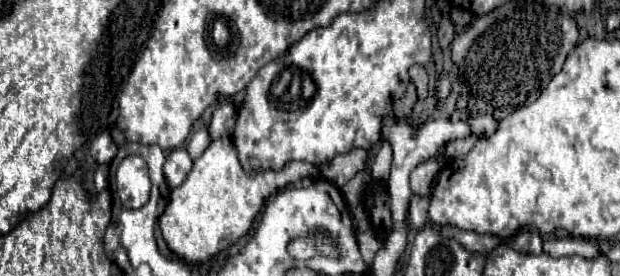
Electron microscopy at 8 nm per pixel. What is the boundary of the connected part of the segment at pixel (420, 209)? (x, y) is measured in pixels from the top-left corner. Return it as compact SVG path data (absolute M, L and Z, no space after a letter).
M412 196L410 200L410 228L420 230L428 222L428 198Z

